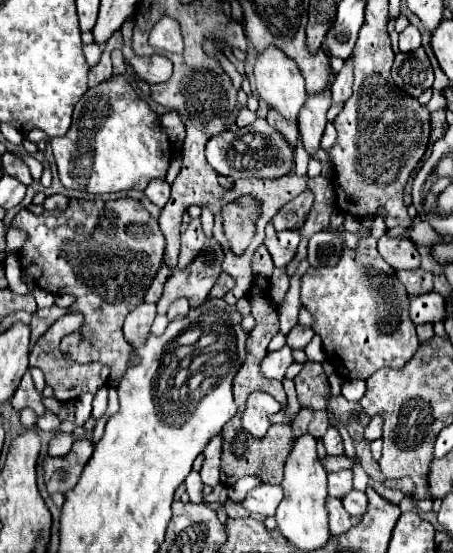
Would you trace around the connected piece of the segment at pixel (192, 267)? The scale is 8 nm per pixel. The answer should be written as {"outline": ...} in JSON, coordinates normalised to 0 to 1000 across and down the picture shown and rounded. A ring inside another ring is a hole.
{"outline":[[[457,434],[444,459],[408,488],[382,488],[364,514],[360,535],[347,546],[347,568],[364,568],[391,539],[413,539],[422,557],[444,553],[488,495],[488,470],[492,452],[483,441]]]}

